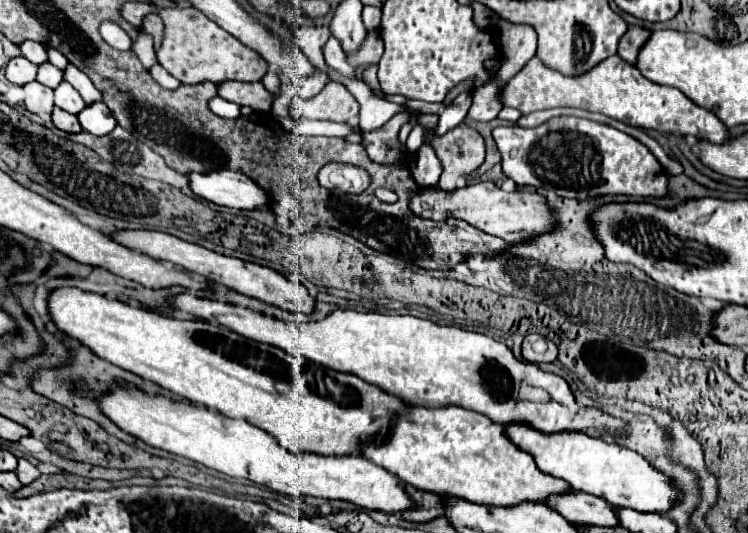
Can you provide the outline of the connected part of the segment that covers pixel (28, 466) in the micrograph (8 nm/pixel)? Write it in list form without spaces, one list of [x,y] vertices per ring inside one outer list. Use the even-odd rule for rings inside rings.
[[[20,458],[18,460],[18,468],[16,468],[16,476],[26,486],[26,484],[34,482],[40,476],[40,472],[38,472],[38,468],[32,462],[28,462],[26,458]]]

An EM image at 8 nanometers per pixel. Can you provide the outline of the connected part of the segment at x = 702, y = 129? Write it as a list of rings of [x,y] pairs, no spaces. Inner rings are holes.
[[[620,56],[606,58],[606,62],[600,62],[594,70],[590,70],[590,74],[582,74],[578,78],[566,78],[550,70],[548,66],[542,66],[538,58],[532,58],[502,90],[502,102],[504,106],[518,108],[522,114],[556,106],[602,112],[628,126],[656,130],[664,134],[680,132],[680,136],[694,136],[698,142],[706,140],[712,144],[724,144],[730,138],[728,128],[710,110],[694,104],[678,88],[650,82],[640,74],[636,66],[630,66]]]

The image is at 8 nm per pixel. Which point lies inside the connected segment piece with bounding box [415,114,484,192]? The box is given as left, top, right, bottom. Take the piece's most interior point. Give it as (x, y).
(461, 151)

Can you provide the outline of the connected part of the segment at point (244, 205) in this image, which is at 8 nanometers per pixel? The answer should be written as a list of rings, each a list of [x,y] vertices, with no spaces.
[[[214,170],[208,174],[190,174],[190,188],[196,196],[234,210],[256,210],[268,206],[268,194],[246,174],[234,170]]]

